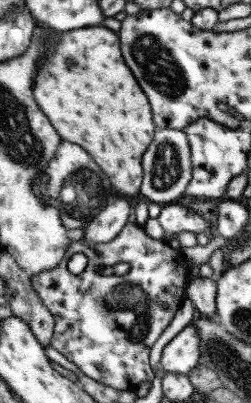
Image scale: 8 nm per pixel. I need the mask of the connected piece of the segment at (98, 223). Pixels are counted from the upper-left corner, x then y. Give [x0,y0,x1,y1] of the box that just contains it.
[84,195,131,246]

